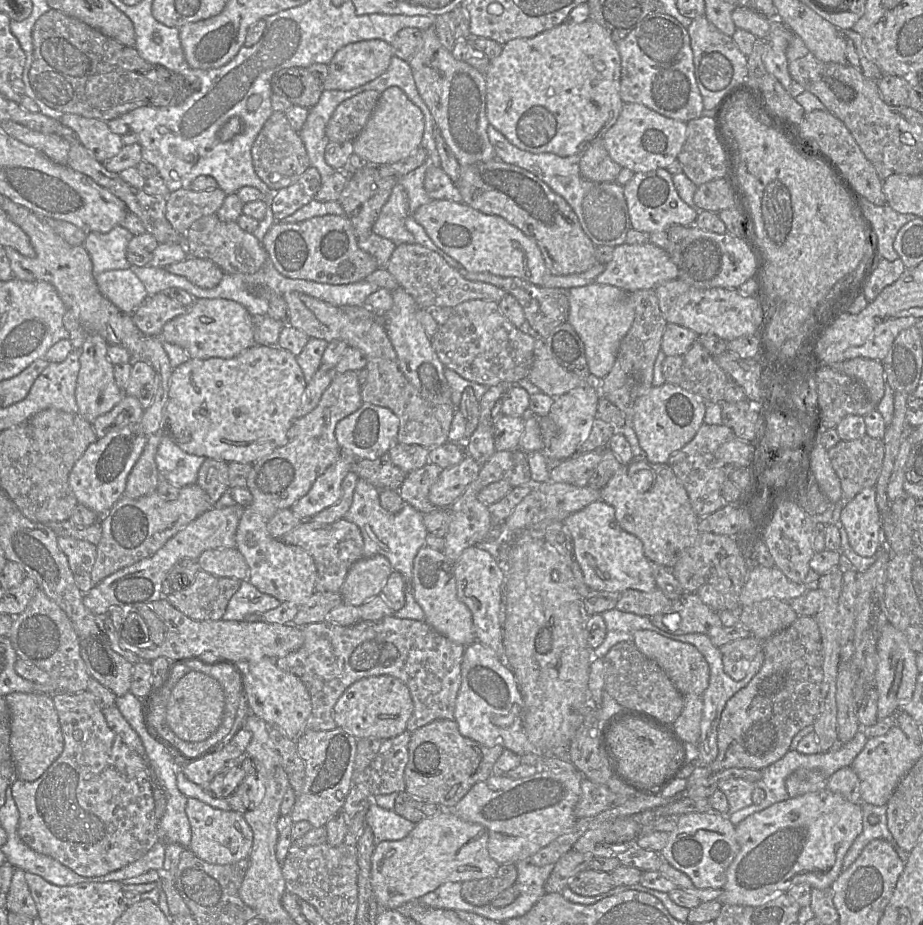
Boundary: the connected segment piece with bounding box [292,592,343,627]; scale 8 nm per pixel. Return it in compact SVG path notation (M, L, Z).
M314 592L304 603L298 605L299 611L292 624L304 627L308 624L324 622L325 616L341 604L343 604L343 598L340 592Z

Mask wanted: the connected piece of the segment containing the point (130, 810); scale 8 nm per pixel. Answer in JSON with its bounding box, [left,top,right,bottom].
[12,690,160,876]

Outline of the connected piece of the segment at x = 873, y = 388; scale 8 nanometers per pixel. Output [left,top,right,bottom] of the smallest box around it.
[831,357,885,406]

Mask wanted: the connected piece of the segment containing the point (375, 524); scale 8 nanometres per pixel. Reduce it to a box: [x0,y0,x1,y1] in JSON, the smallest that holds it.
[343,478,428,621]

